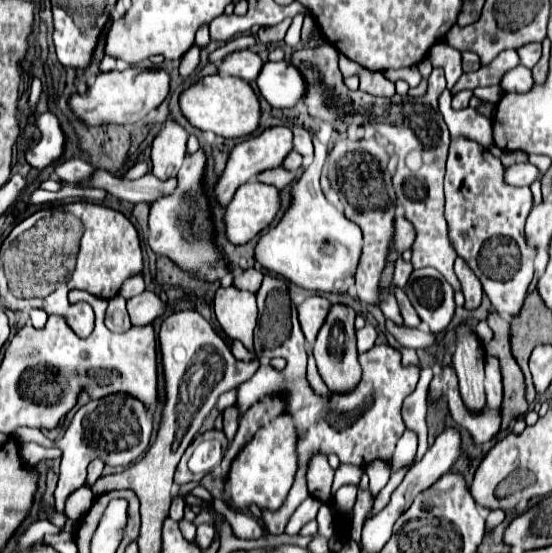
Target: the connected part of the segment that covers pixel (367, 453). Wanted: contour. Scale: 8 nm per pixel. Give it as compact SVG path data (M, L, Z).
M375 344L369 352L361 354L359 362L363 366L363 378L359 386L351 394L331 396L329 400L319 398L309 388L305 380L307 366L295 366L295 370L277 372L271 366L263 364L253 374L251 380L239 386L237 406L241 406L241 412L245 412L251 404L261 400L263 396L281 392L287 396L289 402L287 412L295 418L295 424L299 426L299 474L295 476L295 486L291 488L291 494L287 496L287 502L279 508L279 512L263 512L267 530L271 534L283 534L291 514L305 498L309 498L305 470L309 466L311 456L337 454L342 464L357 464L357 466L365 466L375 458L385 462L391 460L395 444L405 430L405 424L401 420L401 404L415 390L421 368L403 366L401 352L389 344Z

